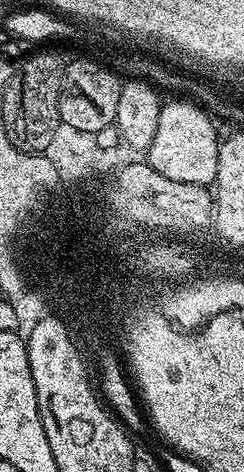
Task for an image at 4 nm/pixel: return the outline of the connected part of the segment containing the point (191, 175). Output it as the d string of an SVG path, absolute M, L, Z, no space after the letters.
M170 98L160 110L160 122L156 122L156 136L148 149L148 163L152 170L164 174L177 184L213 185L218 169L218 145L220 135L214 129L212 116L205 108L186 98Z

